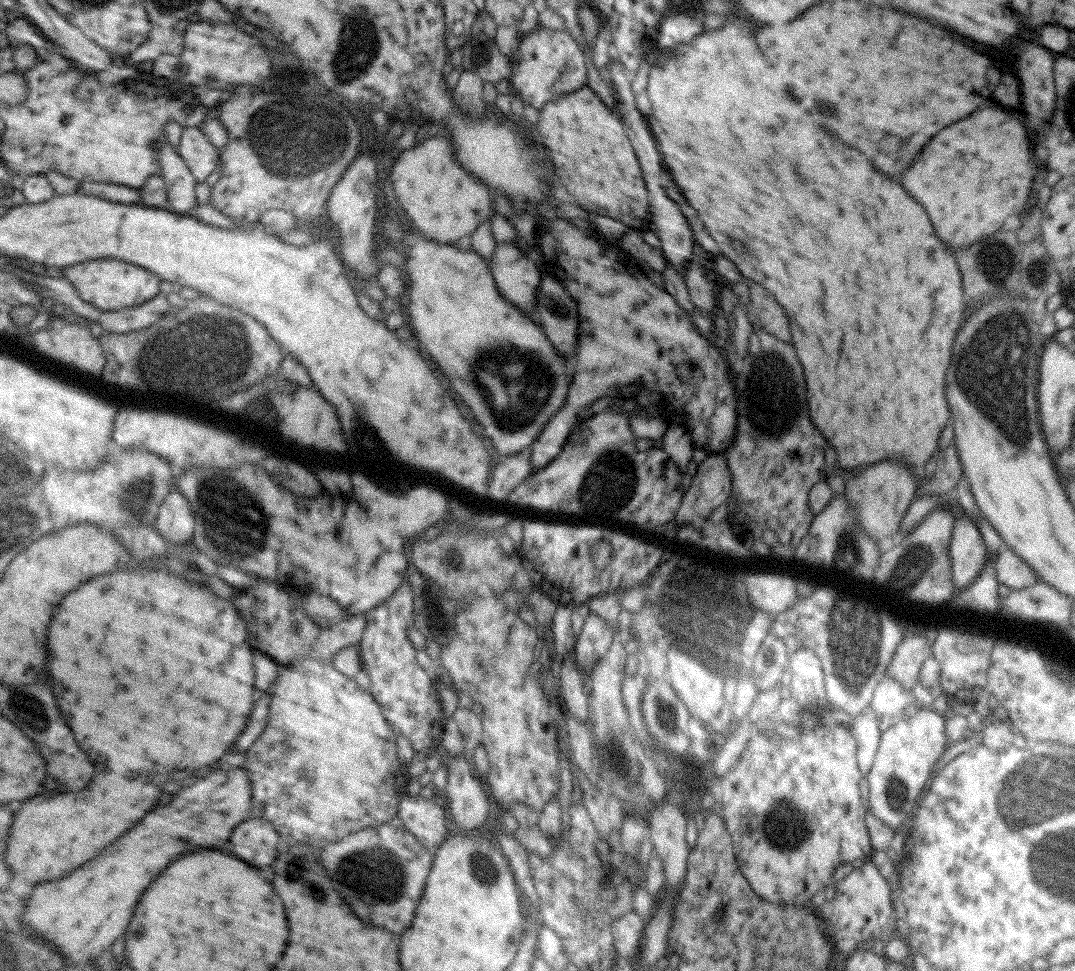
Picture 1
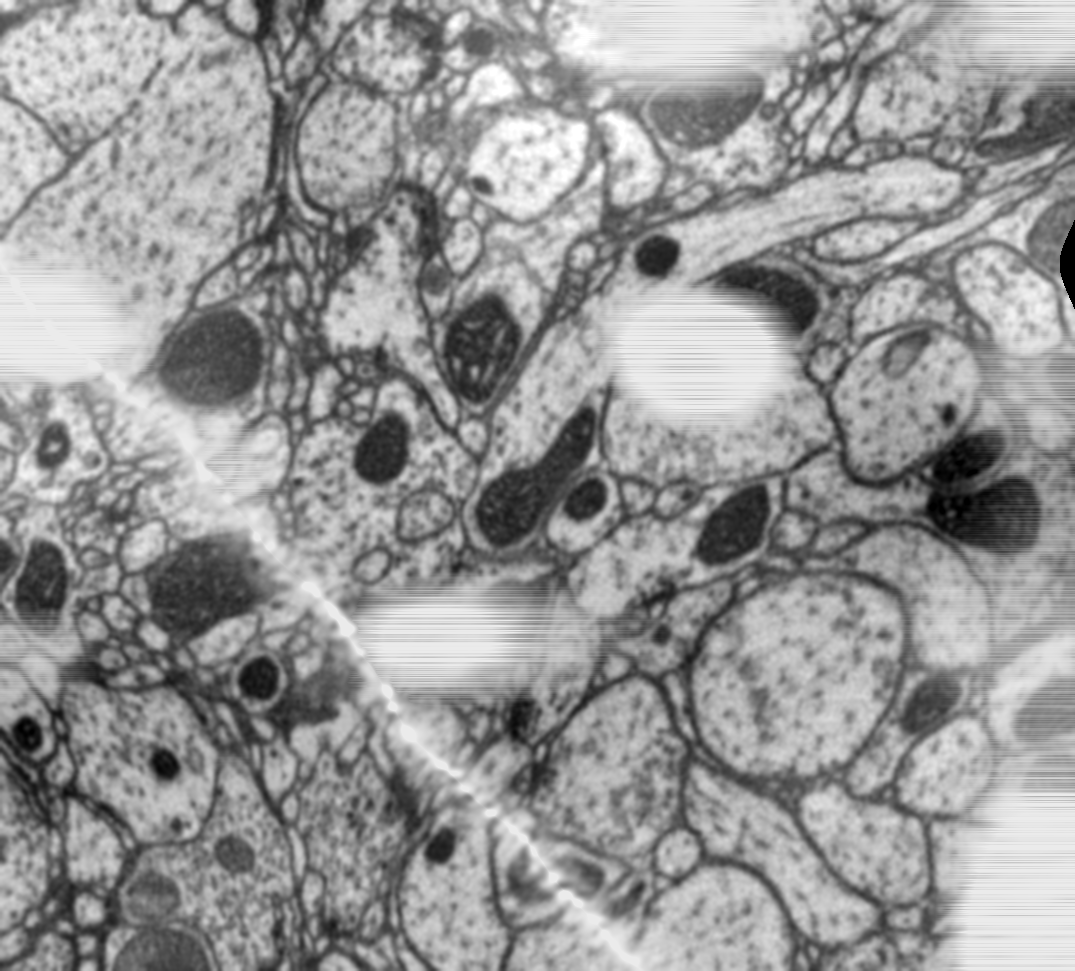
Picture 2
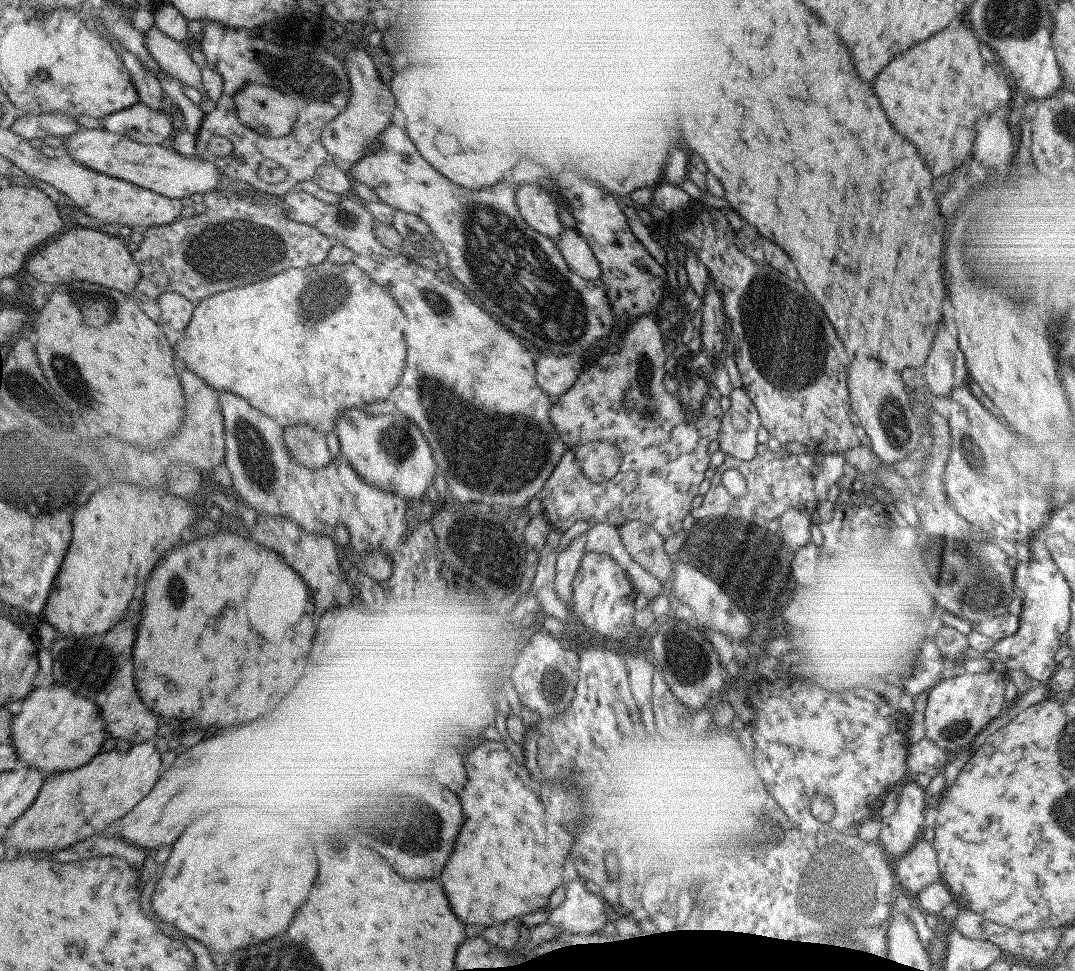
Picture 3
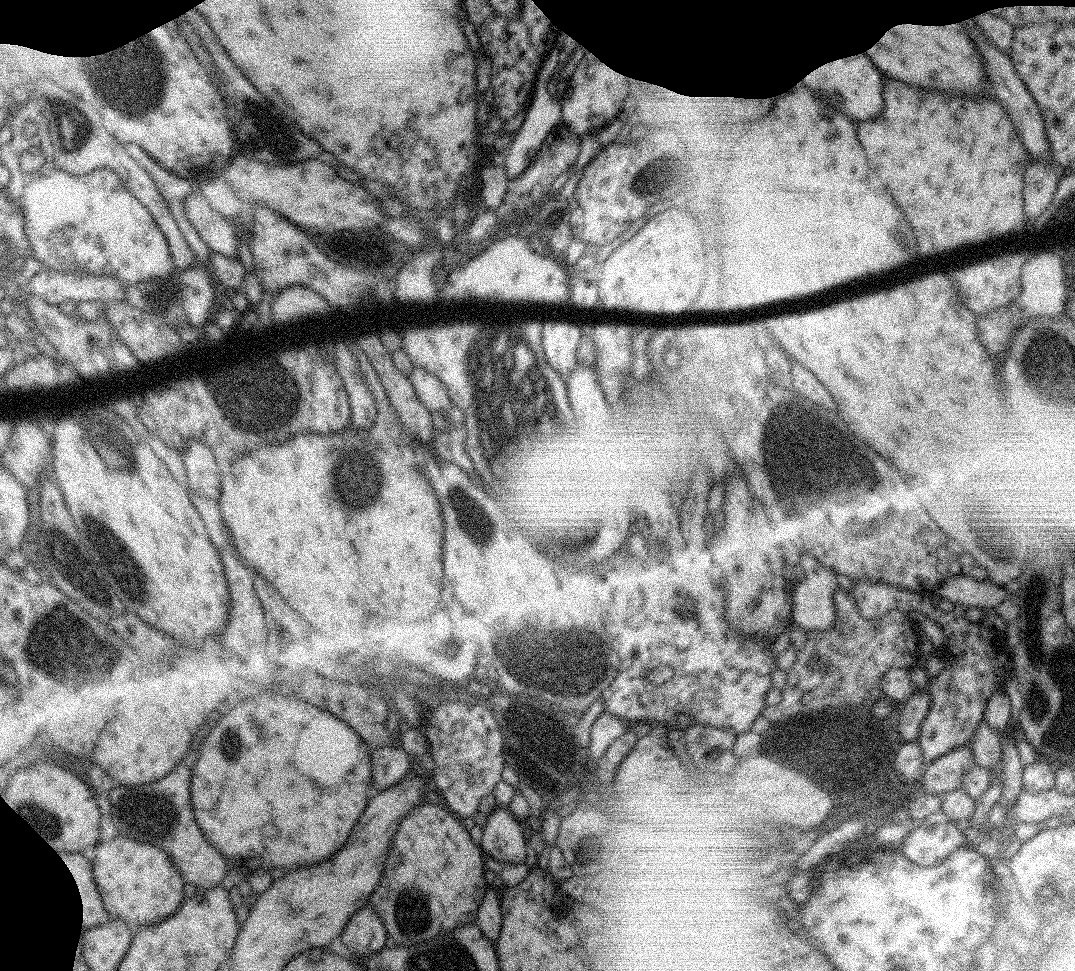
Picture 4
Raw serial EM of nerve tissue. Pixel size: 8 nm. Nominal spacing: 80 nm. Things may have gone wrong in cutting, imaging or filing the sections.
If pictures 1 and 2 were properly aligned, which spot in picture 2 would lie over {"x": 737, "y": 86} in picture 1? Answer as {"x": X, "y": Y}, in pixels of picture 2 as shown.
{"x": 189, "y": 84}

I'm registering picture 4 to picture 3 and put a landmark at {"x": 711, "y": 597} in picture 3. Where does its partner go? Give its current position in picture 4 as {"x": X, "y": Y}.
{"x": 791, "y": 788}

